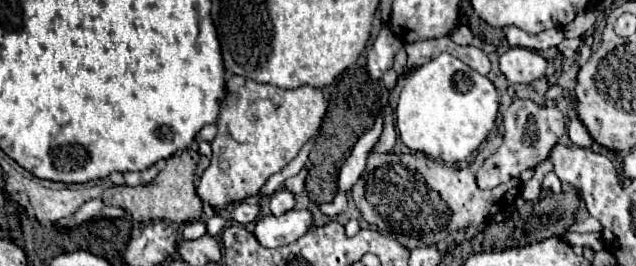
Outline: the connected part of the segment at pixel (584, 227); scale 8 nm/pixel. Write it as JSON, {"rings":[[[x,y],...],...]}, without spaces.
{"rings":[[[589,217],[583,222],[575,222],[569,230],[578,233],[600,232],[601,225],[597,219]]]}

